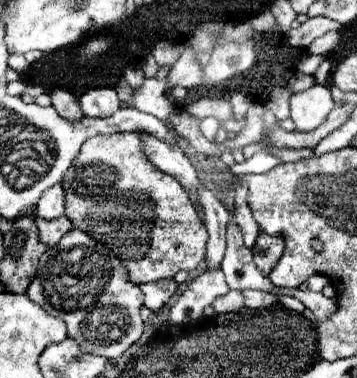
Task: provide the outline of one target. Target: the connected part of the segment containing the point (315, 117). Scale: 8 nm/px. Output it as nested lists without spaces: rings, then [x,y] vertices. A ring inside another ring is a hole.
[[[312,85],[306,91],[294,93],[290,97],[290,119],[296,125],[296,131],[308,133],[320,127],[330,111],[334,109],[334,99],[328,87]]]

